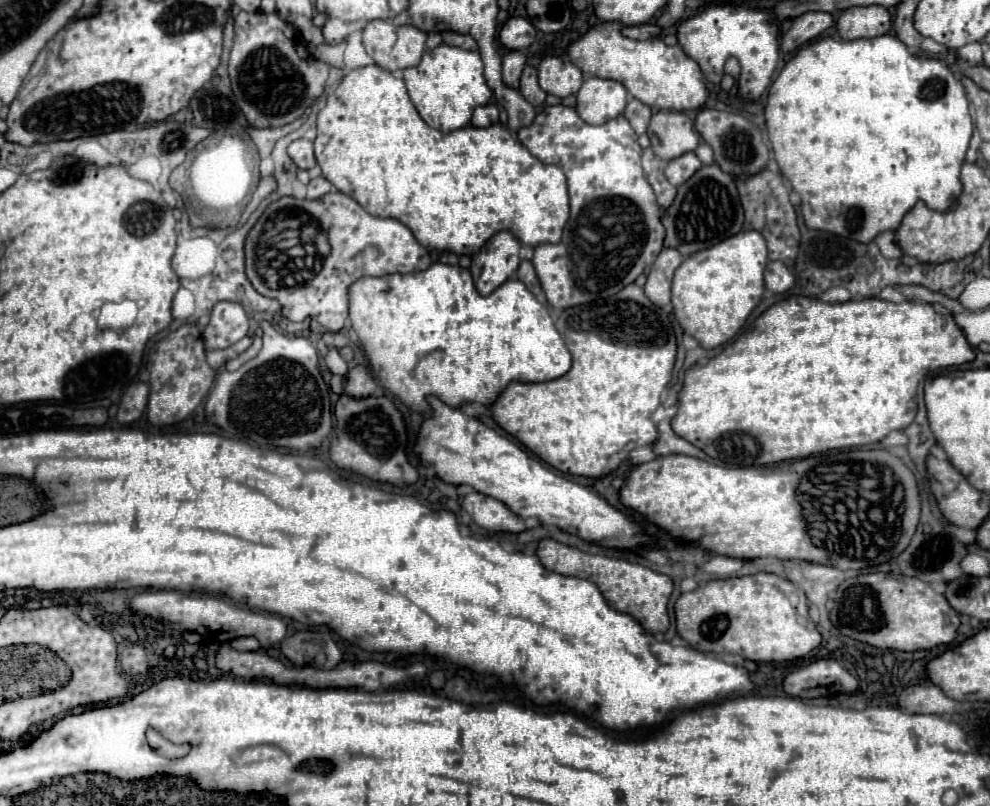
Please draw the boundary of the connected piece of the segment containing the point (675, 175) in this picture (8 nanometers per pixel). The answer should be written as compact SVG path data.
M693 151L671 159L667 163L667 181L673 183L675 187L679 187L681 183L685 183L695 171L699 171L703 167L703 163L697 159L697 155Z

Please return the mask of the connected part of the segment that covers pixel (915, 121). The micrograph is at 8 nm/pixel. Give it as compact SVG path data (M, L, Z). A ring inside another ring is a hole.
M881 35L875 39L853 39L853 41L835 41L833 37L825 37L801 47L797 55L787 61L787 65L783 67L783 71L769 89L767 107L765 107L765 125L781 175L789 179L793 191L801 195L803 209L811 209L809 213L803 213L807 227L825 229L841 237L859 237L861 243L871 243L881 231L895 231L903 215L917 201L923 201L929 209L935 211L945 211L955 203L957 195L961 193L959 171L965 161L965 151L969 147L973 123L967 113L967 97L961 81L951 71L951 93L947 93L947 79L949 79L949 67L943 61L935 57L913 55L907 49L907 45L899 41L895 35Z

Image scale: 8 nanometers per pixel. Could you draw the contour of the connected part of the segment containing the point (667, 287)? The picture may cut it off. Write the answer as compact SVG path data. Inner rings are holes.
M665 247L651 265L651 273L647 275L645 283L645 295L649 295L649 299L659 307L665 307L671 301L673 273L681 265L681 261L683 257L679 255L677 249Z

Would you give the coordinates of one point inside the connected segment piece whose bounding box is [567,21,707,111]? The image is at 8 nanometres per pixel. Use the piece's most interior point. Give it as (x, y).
(662, 76)

